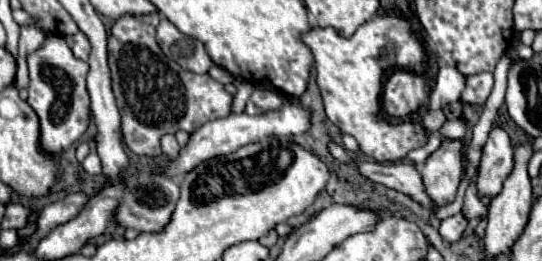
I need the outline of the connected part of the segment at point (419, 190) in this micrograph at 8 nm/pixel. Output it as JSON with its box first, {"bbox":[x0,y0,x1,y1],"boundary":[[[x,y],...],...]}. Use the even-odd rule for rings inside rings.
{"bbox":[357,161,437,211],"boundary":[[[363,161],[363,163],[357,163],[357,169],[367,179],[371,179],[375,183],[383,183],[399,193],[405,193],[415,203],[429,207],[431,211],[437,211],[437,205],[433,205],[433,201],[429,201],[421,173],[417,171],[417,167],[413,163],[409,163],[409,161],[399,161],[399,163]]]}

